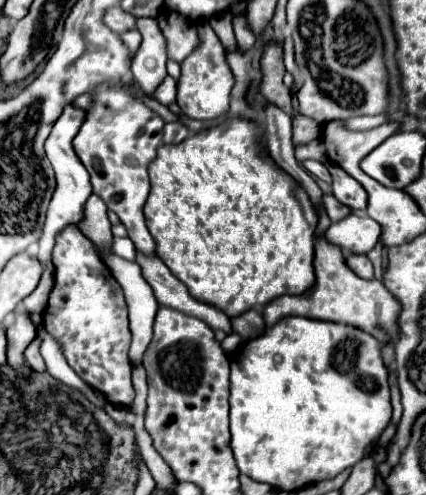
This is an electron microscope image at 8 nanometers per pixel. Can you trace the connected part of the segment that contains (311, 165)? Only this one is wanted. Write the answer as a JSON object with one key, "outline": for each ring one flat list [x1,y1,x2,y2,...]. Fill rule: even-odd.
{"outline":[[304,160,302,166,304,166,312,176,316,176,318,180,330,184,330,174,328,174,328,170,326,170,326,166,324,166,322,162,318,162,318,160]]}

